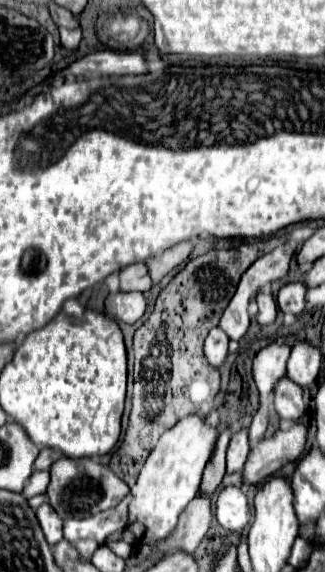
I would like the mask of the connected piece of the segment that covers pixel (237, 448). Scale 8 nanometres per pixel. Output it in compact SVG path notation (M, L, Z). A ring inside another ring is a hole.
M239 429L233 433L229 449L227 449L227 473L237 473L243 469L249 455L249 437L247 429Z

